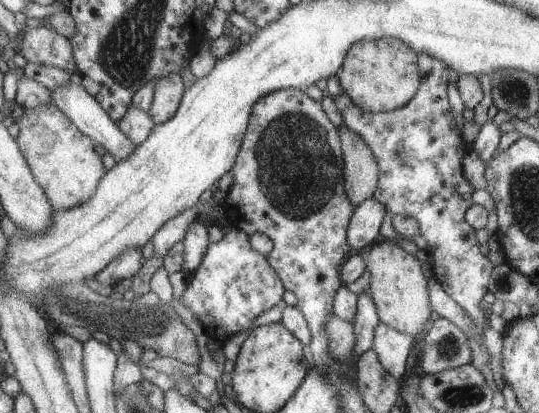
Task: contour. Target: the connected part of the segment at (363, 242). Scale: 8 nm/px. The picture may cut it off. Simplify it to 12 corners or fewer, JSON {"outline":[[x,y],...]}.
{"outline":[[373,197],[350,216],[345,238],[354,251],[370,247],[385,207]]}

